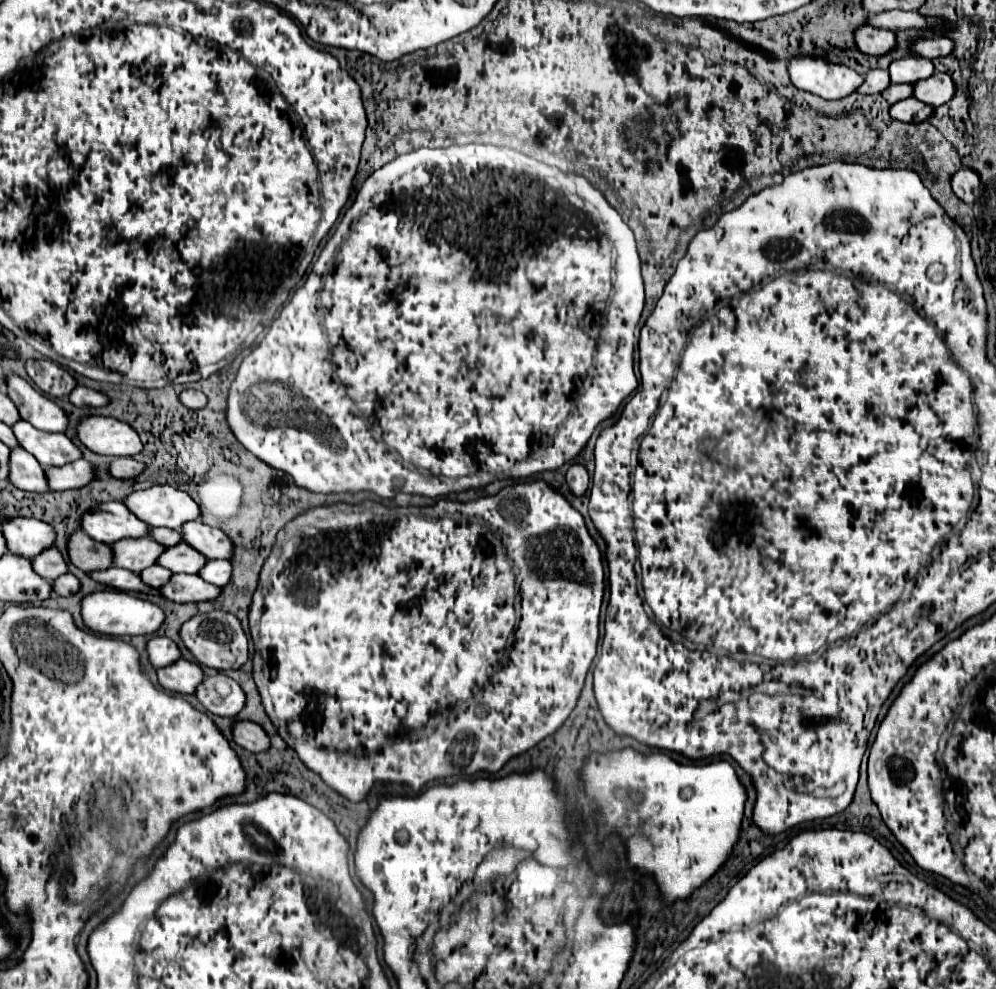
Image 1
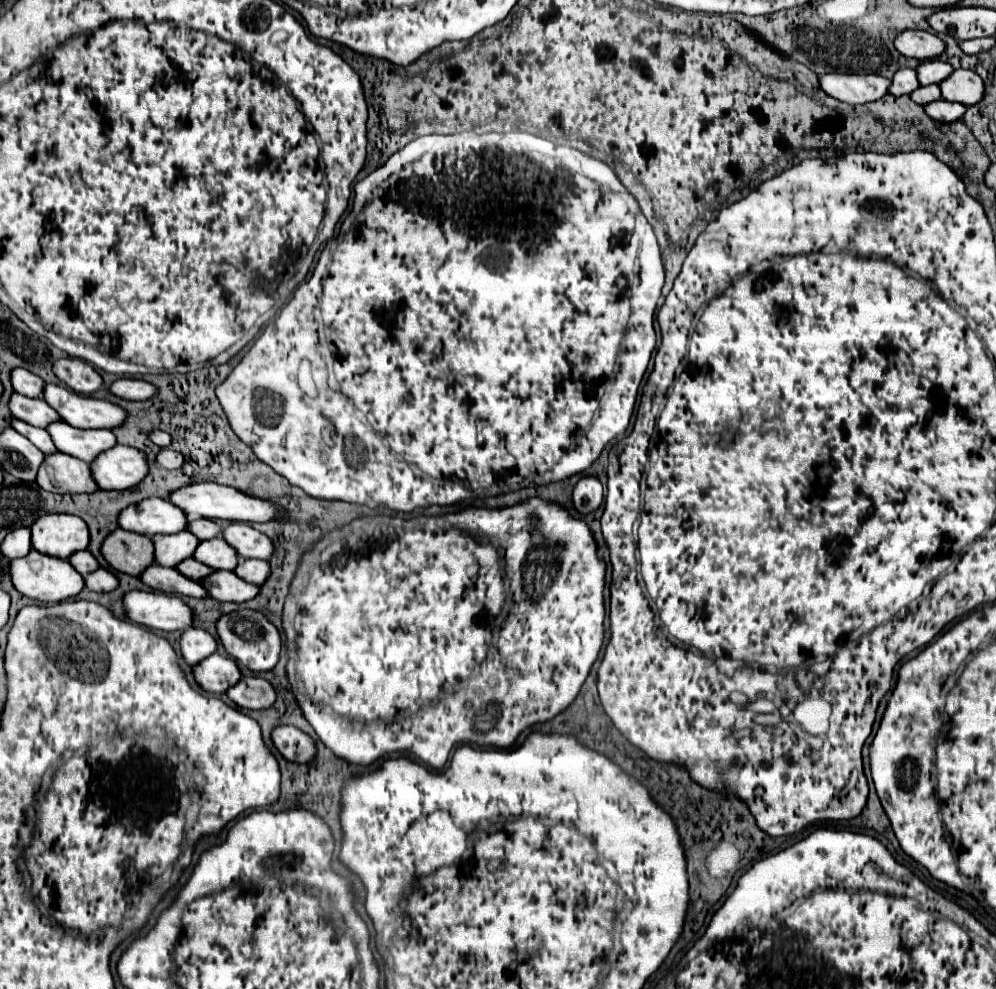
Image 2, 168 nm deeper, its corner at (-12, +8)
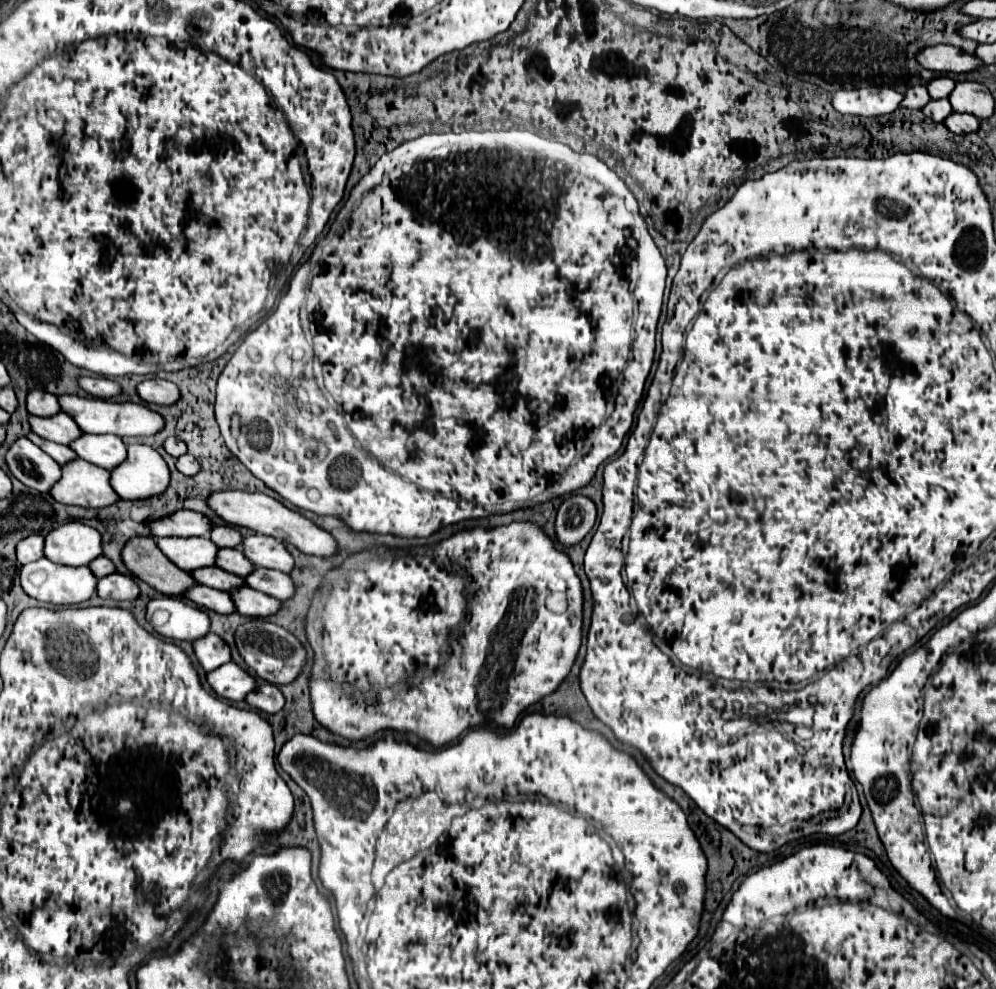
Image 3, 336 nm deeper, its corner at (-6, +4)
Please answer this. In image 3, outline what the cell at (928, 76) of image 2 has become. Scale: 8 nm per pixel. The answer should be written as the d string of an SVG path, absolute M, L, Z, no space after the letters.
M938 76L938 78L932 78L928 84L926 84L926 88L928 88L928 92L930 92L930 96L934 98L934 100L938 100L938 98L948 98L948 94L954 90L954 80L950 78L950 76Z

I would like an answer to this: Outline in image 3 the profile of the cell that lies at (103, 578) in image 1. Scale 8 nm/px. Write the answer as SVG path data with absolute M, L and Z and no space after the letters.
M192 586L190 590L186 590L186 594L182 594L184 598L188 598L190 602L194 602L200 608L206 610L214 610L218 614L230 614L234 612L234 602L230 598L228 592L220 592L208 586Z

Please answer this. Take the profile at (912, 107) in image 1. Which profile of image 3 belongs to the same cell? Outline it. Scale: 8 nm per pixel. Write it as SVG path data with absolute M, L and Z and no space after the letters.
M950 114L950 118L946 118L946 128L950 128L950 132L954 134L966 134L966 132L976 132L980 120L970 116L970 114Z

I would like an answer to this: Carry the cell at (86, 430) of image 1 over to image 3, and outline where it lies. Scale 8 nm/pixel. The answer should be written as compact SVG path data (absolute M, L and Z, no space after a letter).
M166 438L164 450L166 450L168 454L172 454L174 458L178 458L178 456L186 454L186 444L184 444L180 438Z

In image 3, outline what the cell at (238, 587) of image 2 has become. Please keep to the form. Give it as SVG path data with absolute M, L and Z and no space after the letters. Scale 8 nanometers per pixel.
M242 586L242 590L228 590L228 594L234 598L236 612L244 616L270 616L278 612L282 604L278 598L272 598L248 586Z

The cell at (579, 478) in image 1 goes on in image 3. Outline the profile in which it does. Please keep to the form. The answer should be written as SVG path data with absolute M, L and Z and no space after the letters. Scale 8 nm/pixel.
M570 494L562 500L556 516L556 536L564 546L580 542L596 522L596 504L584 494Z

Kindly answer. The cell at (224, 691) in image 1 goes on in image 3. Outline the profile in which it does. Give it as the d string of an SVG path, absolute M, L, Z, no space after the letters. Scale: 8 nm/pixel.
M264 684L264 686L258 686L256 690L252 690L250 694L246 694L244 702L260 712L266 712L266 714L276 714L282 706L284 706L284 696L282 692L278 690L278 686L274 684Z

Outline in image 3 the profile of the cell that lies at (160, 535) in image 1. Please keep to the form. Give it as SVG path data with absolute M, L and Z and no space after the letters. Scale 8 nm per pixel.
M212 526L210 530L210 540L216 546L230 546L230 548L238 548L242 542L242 536L232 528L232 526Z

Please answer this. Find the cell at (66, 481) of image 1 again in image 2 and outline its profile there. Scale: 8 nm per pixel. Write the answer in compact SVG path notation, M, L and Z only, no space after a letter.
M122 444L100 454L90 466L102 490L130 490L138 486L150 470L146 452Z

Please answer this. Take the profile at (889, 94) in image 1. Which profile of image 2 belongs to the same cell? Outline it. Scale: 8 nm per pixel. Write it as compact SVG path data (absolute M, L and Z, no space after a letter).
M922 86L920 90L916 90L916 94L910 96L916 104L920 106L926 106L930 102L936 102L936 100L942 100L942 92L940 92L940 86Z

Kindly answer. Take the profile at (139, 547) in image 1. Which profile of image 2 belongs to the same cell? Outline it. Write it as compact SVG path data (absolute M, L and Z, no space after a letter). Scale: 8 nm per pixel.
M190 530L180 534L156 534L152 540L156 546L156 564L172 568L182 560L192 558L196 546L200 544L200 540Z

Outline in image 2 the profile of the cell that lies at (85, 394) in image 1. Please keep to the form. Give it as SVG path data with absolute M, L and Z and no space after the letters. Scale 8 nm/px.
M122 378L116 380L110 386L112 394L126 398L126 400L150 400L152 396L158 394L158 388L146 380L132 380L132 378Z

